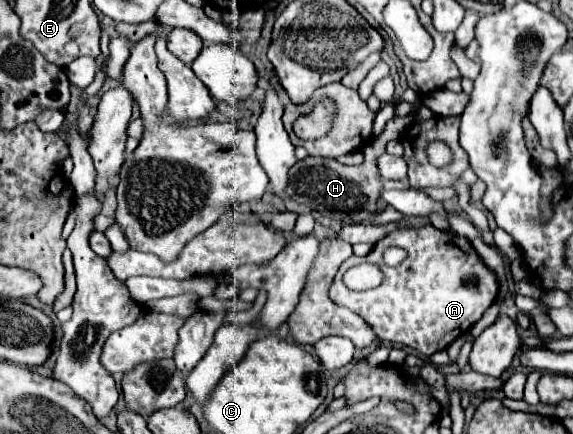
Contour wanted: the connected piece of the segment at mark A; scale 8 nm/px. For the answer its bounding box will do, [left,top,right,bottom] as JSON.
[329,223,499,359]

